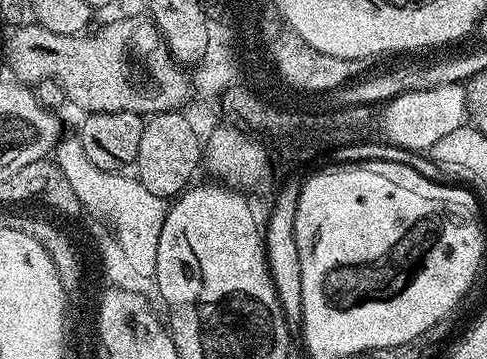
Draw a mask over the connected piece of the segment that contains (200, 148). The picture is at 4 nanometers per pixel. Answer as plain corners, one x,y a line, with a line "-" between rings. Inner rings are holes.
174,112
156,114
143,123
136,177
152,194
165,198
177,197
195,179
194,171
200,168
204,160
204,144
193,130
194,124
191,117

